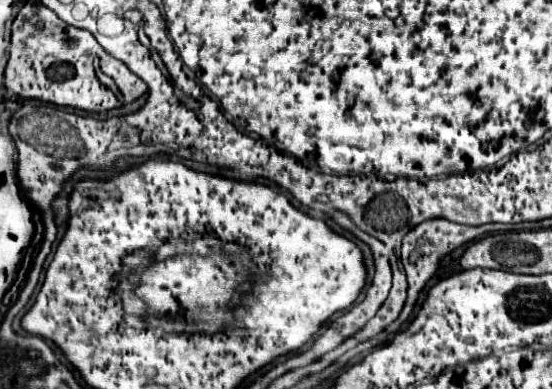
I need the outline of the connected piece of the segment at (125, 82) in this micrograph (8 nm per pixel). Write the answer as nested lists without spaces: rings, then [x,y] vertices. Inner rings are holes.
[[[122,68],[122,70],[124,70],[124,74],[120,72],[120,76],[118,76],[118,90],[122,92],[122,104],[128,104],[146,92],[146,84],[138,76],[134,76],[130,70],[126,70],[126,68]]]

